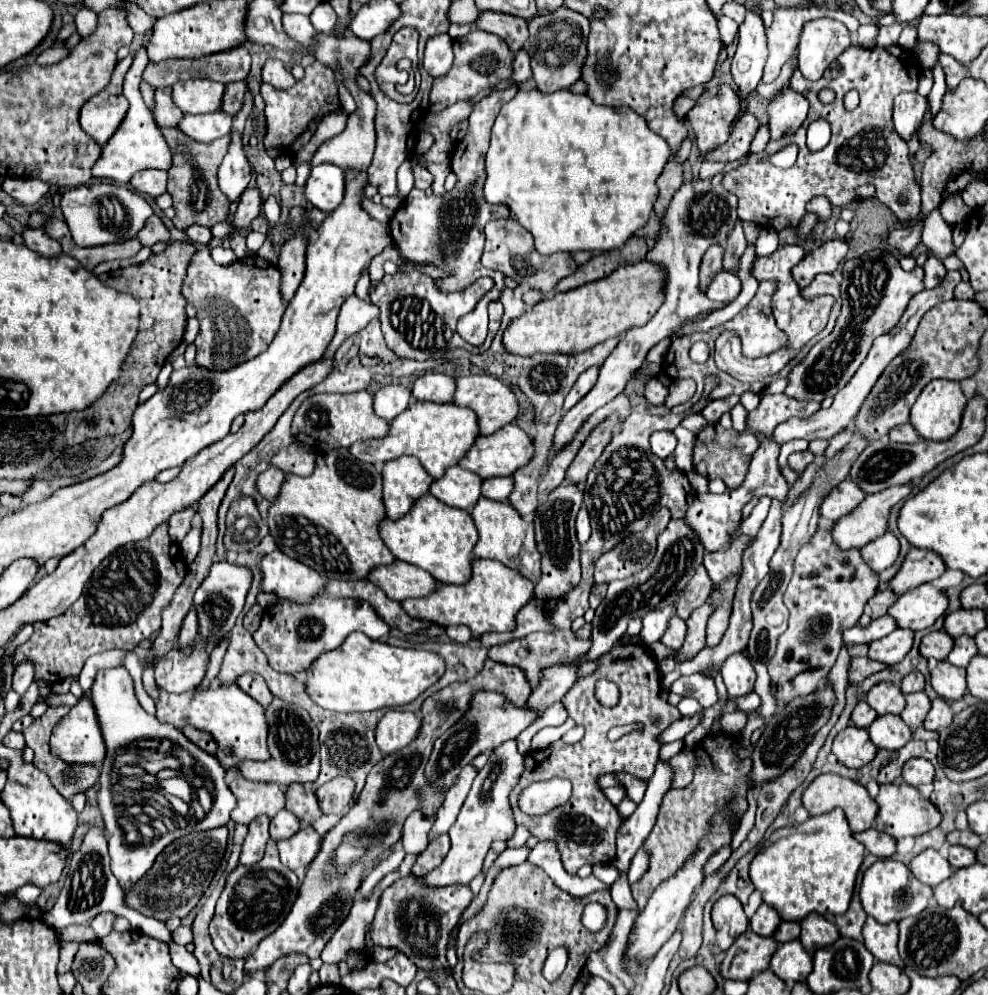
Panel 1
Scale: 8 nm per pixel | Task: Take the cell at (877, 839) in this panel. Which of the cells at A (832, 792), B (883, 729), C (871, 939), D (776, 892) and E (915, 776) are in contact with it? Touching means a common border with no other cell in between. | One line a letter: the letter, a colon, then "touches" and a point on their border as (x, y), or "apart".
A: touches (863, 830)
B: apart
C: apart
D: touches (859, 842)
E: apart

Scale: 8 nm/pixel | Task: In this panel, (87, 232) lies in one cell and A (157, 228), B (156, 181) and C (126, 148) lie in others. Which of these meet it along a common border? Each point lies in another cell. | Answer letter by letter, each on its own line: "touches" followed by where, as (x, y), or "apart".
A: touches (144, 224)
B: touches (135, 190)
C: touches (118, 183)

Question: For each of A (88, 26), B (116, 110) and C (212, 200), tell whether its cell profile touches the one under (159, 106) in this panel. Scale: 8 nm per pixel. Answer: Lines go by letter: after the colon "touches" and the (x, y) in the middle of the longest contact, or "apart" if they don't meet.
A: apart
B: apart
C: touches (168, 126)

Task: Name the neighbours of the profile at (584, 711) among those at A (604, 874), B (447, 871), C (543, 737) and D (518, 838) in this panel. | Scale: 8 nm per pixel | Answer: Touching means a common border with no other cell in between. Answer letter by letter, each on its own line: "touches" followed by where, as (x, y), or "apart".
A: touches (602, 864)
B: touches (512, 814)
C: touches (548, 745)
D: touches (526, 828)

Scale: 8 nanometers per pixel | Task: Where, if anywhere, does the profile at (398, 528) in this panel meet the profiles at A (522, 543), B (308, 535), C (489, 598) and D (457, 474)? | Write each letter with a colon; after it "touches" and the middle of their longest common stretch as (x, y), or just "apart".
A: touches (476, 530)
B: touches (383, 540)
C: touches (460, 583)
D: touches (446, 503)

